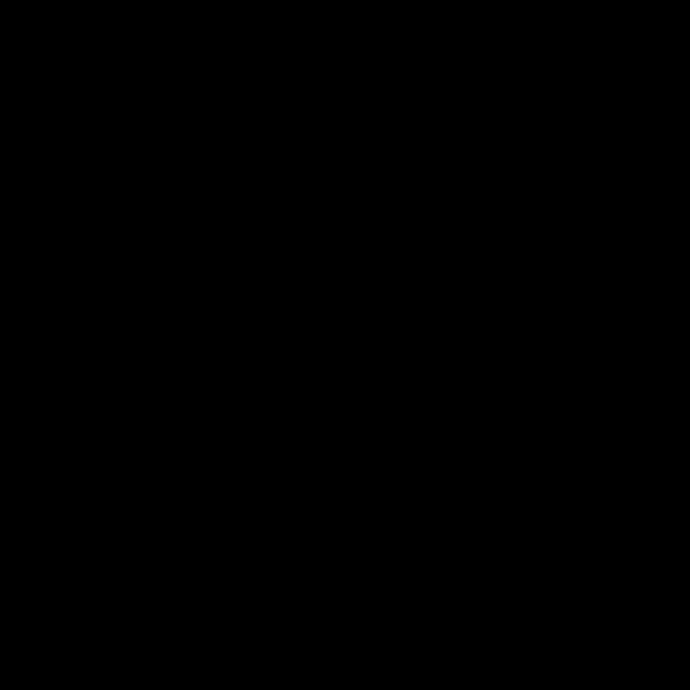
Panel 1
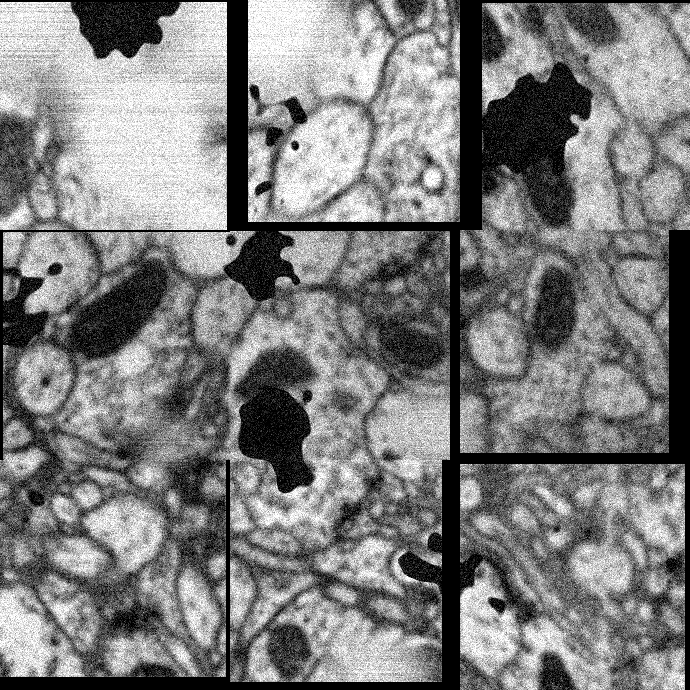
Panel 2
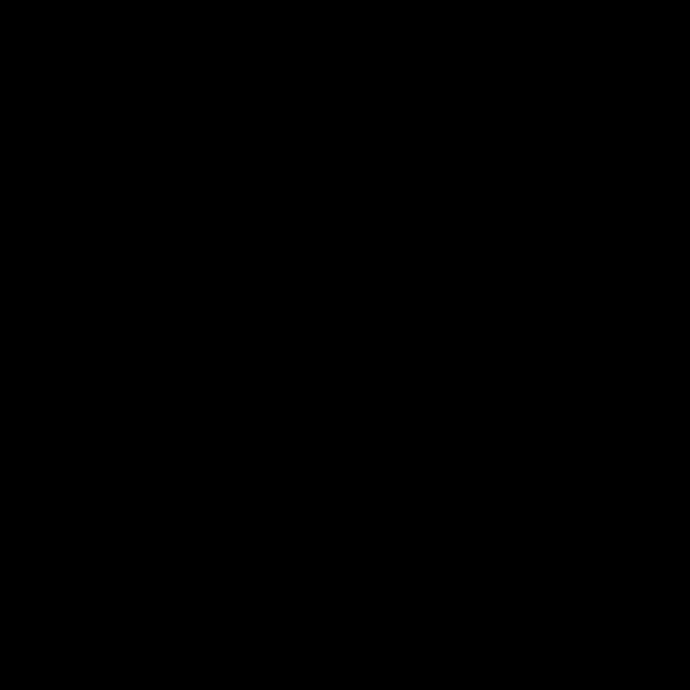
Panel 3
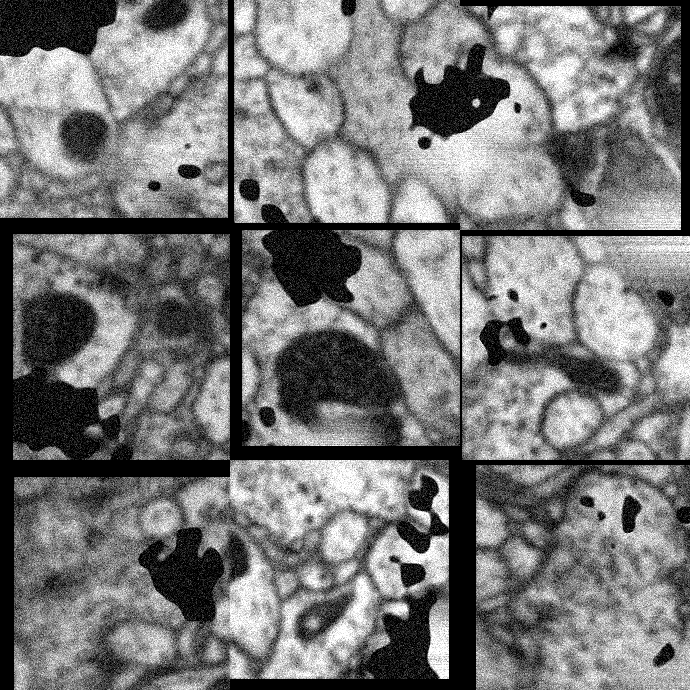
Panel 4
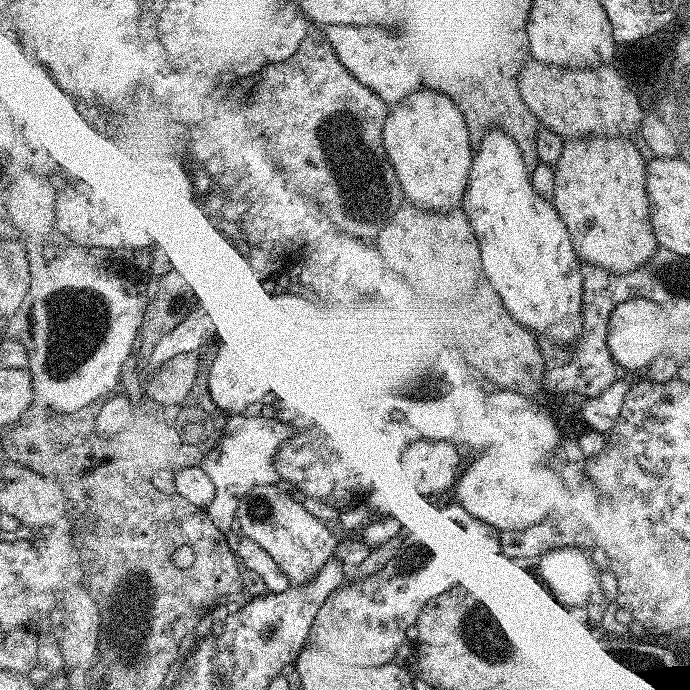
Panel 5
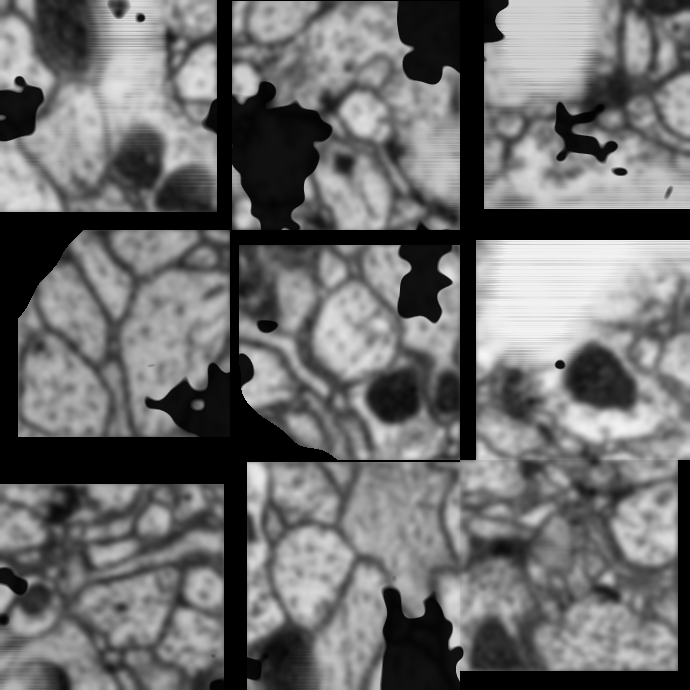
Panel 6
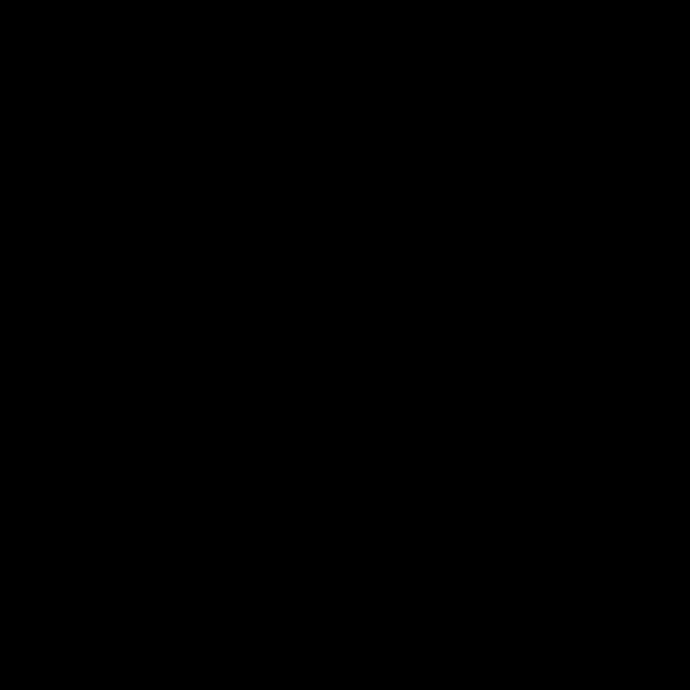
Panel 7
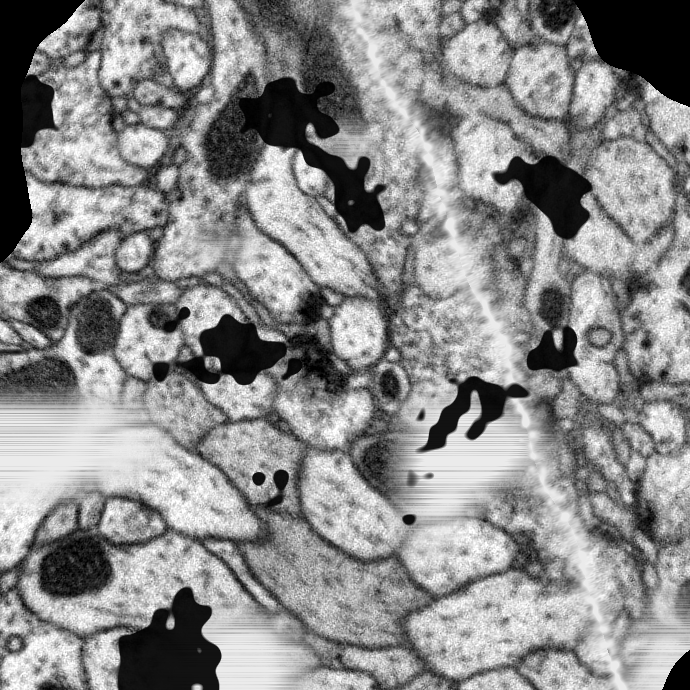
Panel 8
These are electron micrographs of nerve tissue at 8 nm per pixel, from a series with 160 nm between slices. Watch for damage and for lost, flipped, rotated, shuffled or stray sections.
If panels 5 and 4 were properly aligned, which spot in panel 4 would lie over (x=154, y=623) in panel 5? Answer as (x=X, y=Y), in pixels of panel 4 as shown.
(x=69, y=681)

